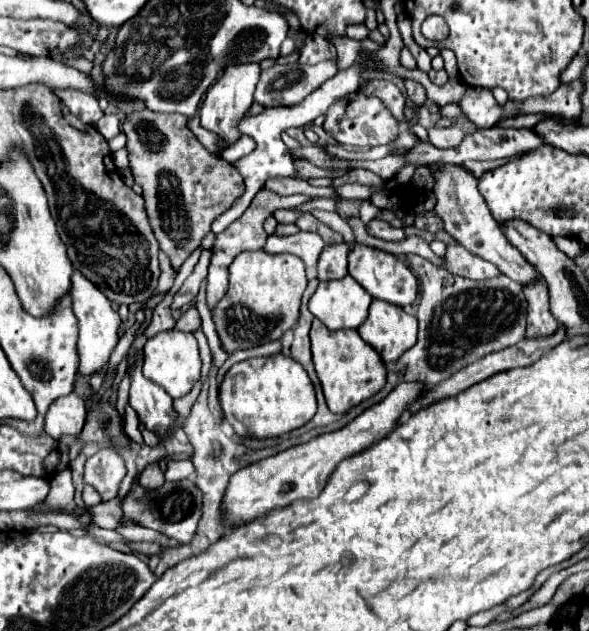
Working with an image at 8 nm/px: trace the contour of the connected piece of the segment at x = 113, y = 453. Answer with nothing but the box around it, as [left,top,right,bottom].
[85,448,125,502]

